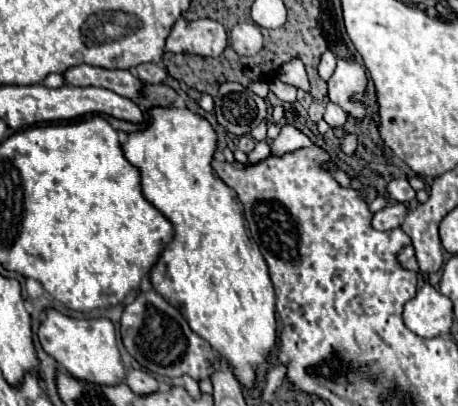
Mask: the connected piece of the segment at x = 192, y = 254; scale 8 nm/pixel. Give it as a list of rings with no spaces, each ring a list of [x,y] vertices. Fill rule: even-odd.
[[[154,108],[152,124],[144,132],[128,134],[128,142],[122,144],[122,150],[126,160],[140,170],[140,184],[146,200],[156,206],[176,230],[174,240],[164,248],[158,264],[152,268],[150,282],[154,290],[176,306],[190,328],[226,360],[240,386],[254,390],[258,376],[268,370],[278,340],[276,294],[268,276],[268,266],[246,226],[244,208],[236,192],[220,180],[210,164],[216,150],[216,132],[206,118],[192,114],[188,108]]]

